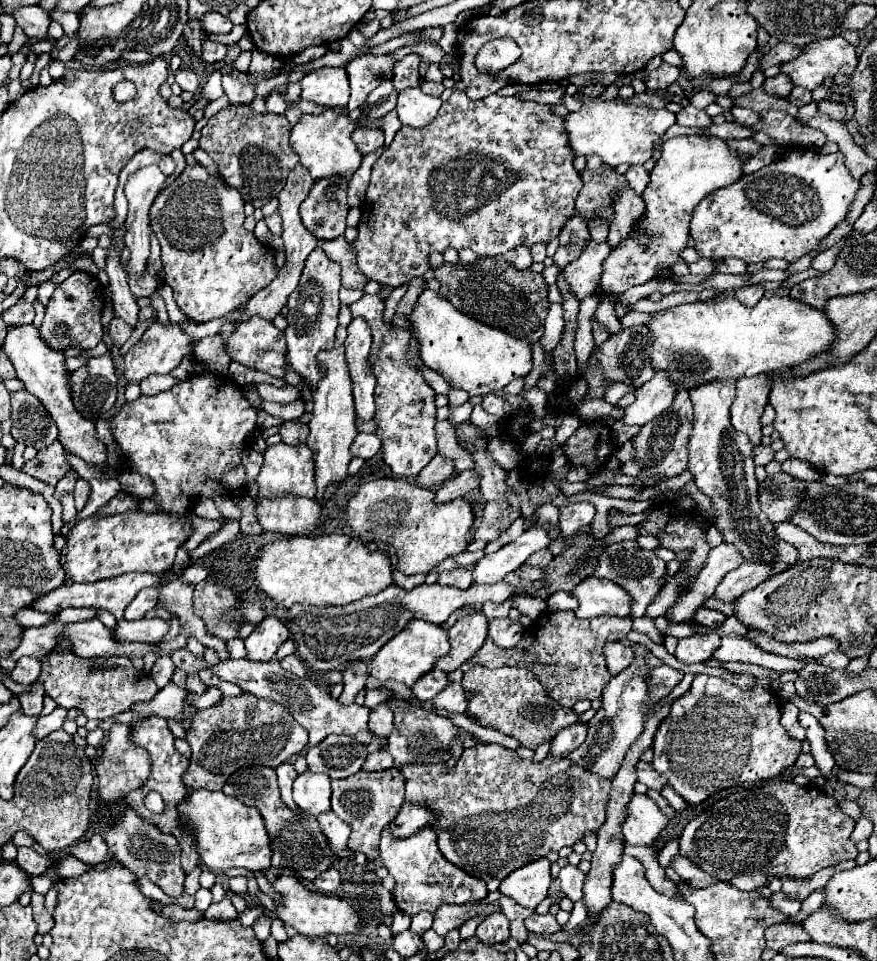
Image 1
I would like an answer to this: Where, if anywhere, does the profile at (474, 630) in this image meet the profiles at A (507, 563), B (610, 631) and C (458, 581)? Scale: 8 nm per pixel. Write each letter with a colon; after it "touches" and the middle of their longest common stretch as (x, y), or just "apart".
A: apart
B: touches (475, 651)
C: apart

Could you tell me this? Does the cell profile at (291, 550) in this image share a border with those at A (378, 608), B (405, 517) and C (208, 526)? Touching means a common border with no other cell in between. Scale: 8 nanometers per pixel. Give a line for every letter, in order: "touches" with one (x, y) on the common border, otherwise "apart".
A: touches (337, 605)
B: touches (359, 538)
C: apart

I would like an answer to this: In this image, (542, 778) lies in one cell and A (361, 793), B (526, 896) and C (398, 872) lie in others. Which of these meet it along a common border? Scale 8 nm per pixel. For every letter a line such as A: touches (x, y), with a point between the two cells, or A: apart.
A: touches (403, 783)
B: touches (523, 865)
C: touches (450, 861)

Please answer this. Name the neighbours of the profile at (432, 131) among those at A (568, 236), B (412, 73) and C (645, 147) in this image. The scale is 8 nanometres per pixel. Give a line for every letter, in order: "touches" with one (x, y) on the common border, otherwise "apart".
A: touches (564, 223)
B: apart
C: touches (566, 139)

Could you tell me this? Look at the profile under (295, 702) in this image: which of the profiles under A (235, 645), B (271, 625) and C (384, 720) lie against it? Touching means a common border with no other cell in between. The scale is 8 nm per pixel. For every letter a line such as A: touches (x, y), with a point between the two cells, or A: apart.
A: touches (237, 658)
B: touches (259, 660)
C: touches (368, 722)

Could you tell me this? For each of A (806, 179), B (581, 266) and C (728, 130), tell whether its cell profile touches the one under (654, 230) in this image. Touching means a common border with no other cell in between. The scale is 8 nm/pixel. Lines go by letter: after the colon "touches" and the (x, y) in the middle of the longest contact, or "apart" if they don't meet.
A: touches (706, 195)
B: touches (601, 270)
C: touches (715, 136)

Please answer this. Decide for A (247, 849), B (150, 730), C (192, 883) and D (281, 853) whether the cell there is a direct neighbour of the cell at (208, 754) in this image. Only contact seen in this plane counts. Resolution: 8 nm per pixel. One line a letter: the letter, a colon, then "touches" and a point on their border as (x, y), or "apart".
A: touches (206, 789)
B: touches (182, 776)
C: apart
D: touches (247, 767)

